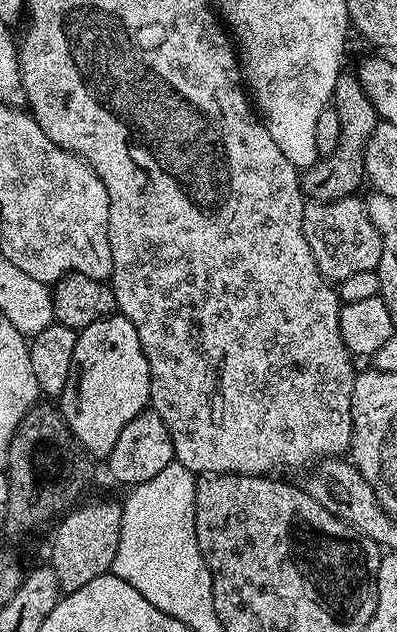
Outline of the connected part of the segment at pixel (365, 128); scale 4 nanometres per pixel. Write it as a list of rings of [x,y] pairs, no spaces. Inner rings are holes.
[[[357,73],[339,74],[332,102],[342,121],[342,139],[336,152],[319,157],[318,163],[301,175],[302,193],[312,202],[349,198],[359,193],[358,189],[366,182],[366,169],[364,168],[366,142],[380,121],[372,100],[360,84]]]

